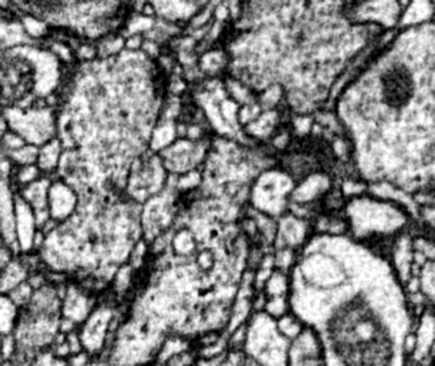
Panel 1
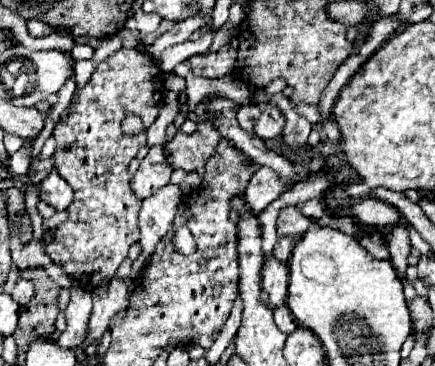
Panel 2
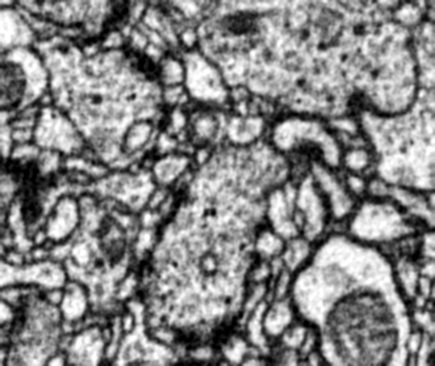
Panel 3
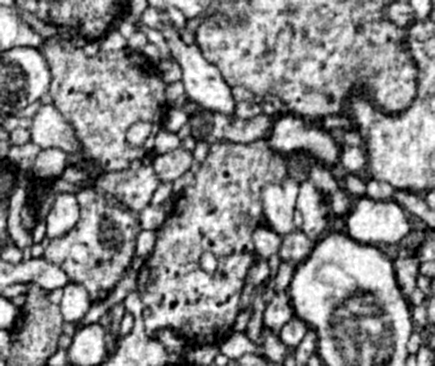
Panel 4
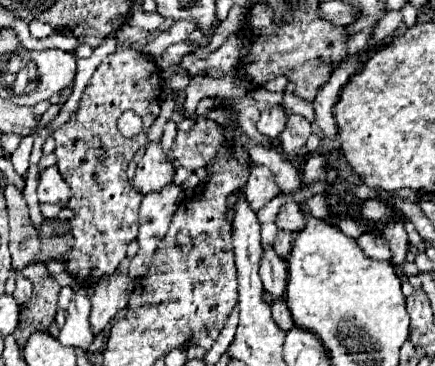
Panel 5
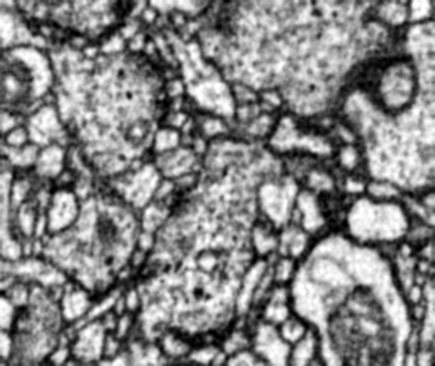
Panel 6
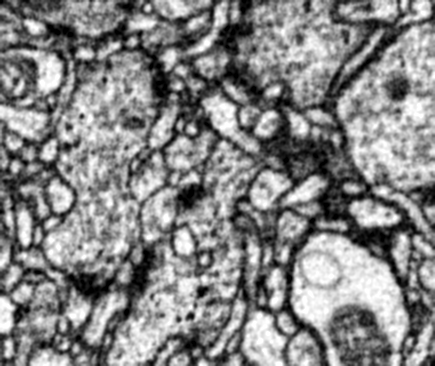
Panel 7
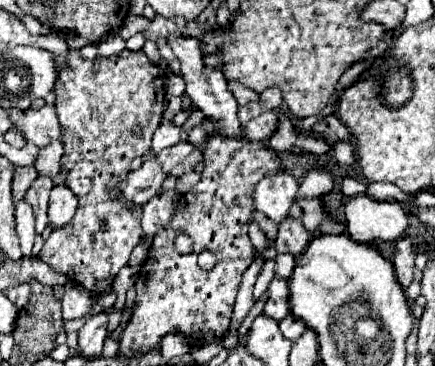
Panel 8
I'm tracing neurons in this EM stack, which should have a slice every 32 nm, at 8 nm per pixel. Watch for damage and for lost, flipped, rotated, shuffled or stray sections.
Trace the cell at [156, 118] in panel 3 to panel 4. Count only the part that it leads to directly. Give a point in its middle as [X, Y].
[101, 97]

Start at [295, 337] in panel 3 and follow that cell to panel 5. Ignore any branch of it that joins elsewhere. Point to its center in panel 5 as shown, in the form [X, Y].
[280, 312]

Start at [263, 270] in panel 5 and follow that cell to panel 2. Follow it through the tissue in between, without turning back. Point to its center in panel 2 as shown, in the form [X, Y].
[275, 276]

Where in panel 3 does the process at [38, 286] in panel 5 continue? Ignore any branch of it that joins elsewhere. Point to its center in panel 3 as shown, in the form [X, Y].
[36, 335]

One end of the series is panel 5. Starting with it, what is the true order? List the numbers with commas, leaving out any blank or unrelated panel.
5, 2, 7, 1, 8, 6, 4, 3

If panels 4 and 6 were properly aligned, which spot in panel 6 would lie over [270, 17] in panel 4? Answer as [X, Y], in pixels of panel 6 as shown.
[270, 17]

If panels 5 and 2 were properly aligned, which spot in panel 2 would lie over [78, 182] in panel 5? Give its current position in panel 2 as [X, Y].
[78, 182]

